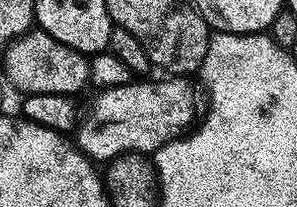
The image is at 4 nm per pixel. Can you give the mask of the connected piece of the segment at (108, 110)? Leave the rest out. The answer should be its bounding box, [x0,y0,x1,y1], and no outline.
[74,76,197,163]

